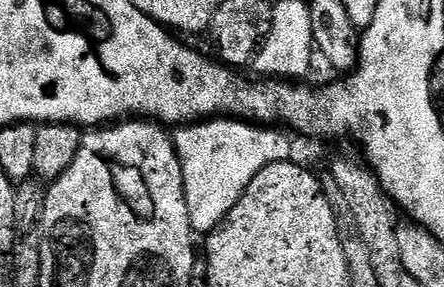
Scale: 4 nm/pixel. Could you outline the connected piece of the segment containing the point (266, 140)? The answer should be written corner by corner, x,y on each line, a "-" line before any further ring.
228,116
201,120
177,130
180,131
175,131
174,141
176,154
182,164
188,215
193,231
201,236
211,234
223,222
234,204
238,204
250,180
254,180
254,176
262,172
262,168
275,162
289,161
293,157
287,133
260,124
233,120

